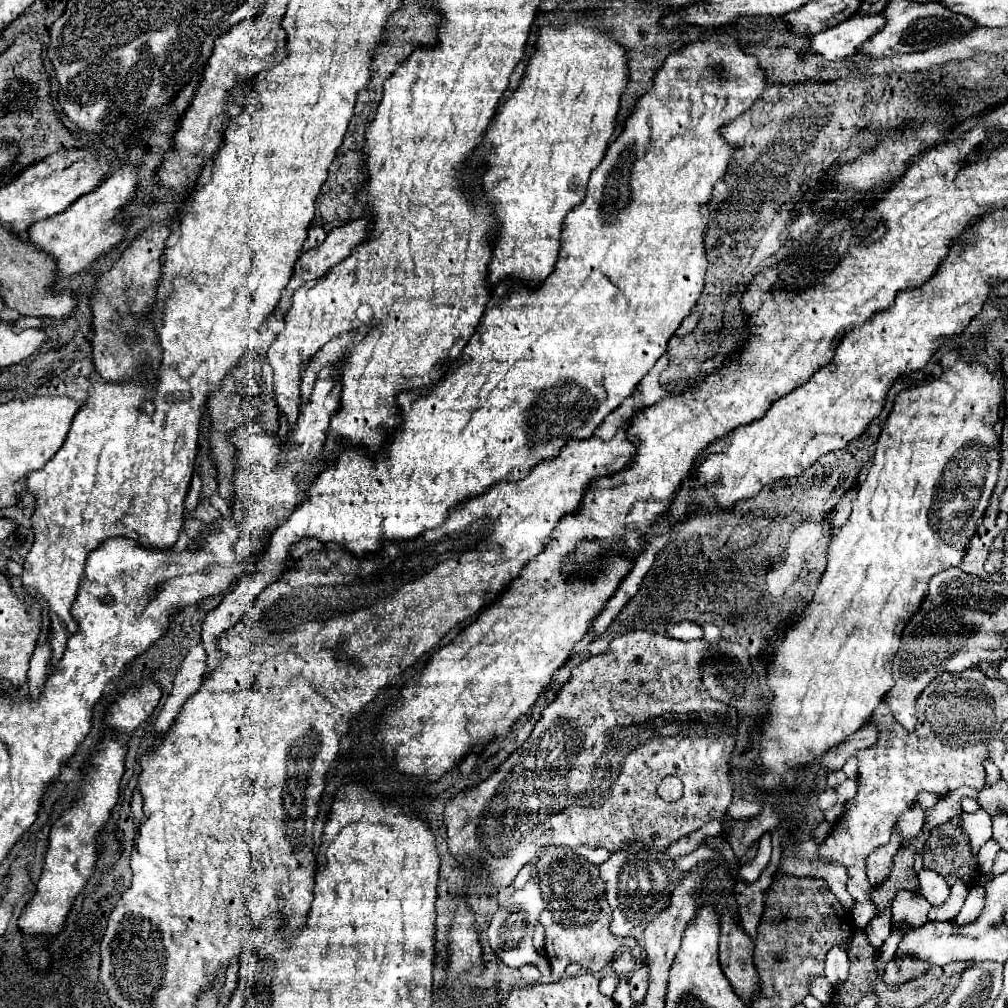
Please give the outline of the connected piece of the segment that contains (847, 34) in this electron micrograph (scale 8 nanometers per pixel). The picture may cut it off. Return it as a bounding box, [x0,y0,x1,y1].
[811,13,883,61]

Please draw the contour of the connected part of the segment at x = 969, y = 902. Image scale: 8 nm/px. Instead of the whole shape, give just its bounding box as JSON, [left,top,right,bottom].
[951,885,985,925]

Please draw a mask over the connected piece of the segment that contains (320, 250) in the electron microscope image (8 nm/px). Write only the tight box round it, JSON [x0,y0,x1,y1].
[293,219,371,283]

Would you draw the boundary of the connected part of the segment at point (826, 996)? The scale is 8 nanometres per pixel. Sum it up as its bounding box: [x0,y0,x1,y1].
[811,973,833,1003]

